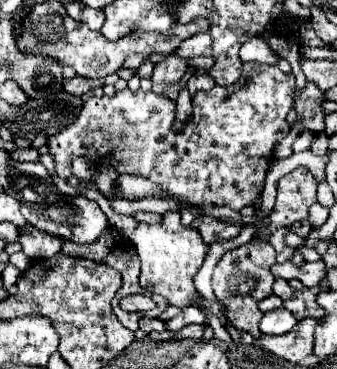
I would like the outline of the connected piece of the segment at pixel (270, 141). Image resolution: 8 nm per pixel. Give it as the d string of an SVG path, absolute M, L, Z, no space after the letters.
M246 62L242 64L242 76L236 84L232 86L214 86L212 90L198 90L192 98L192 118L182 126L182 128L176 128L174 122L176 122L176 104L170 100L170 98L164 98L156 92L144 92L144 90L138 90L138 92L130 92L128 88L126 90L120 90L116 92L112 98L108 96L102 96L102 98L96 98L96 96L90 96L86 98L84 102L84 108L82 112L78 114L76 122L70 124L68 128L64 128L62 132L54 134L48 138L48 154L52 156L54 160L54 172L58 178L62 180L68 180L72 178L72 160L82 156L94 164L102 164L102 166L108 166L108 168L114 168L118 174L140 174L144 178L150 178L152 172L160 172L160 188L170 194L174 200L188 200L190 204L194 206L204 206L204 204L216 204L216 206L230 206L234 210L240 210L244 206L254 206L254 198L260 196L260 192L264 190L264 178L266 178L266 172L268 172L268 166L270 166L270 158L274 156L274 148L276 144L290 132L290 126L286 122L286 114L294 108L294 90L296 90L296 78L294 74L284 74L278 66L270 66L270 64L262 64L262 62Z

